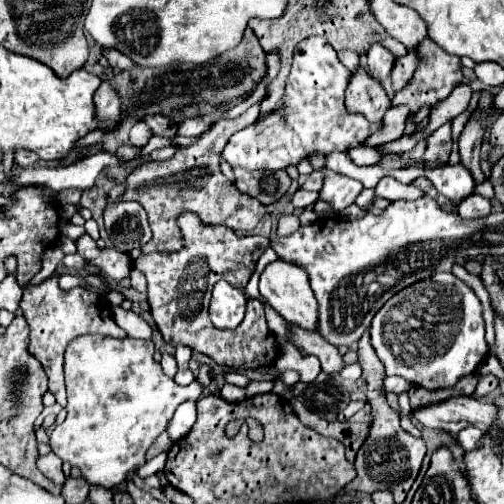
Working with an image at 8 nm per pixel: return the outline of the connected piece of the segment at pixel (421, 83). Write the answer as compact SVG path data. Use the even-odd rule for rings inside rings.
M425 38L415 50L417 54L417 68L415 68L415 74L413 78L407 82L407 86L403 88L403 92L391 100L391 106L411 106L411 108L419 108L421 104L437 104L441 100L445 100L451 90L461 84L463 80L463 66L461 66L461 60L457 56L451 56L447 54L443 48L439 48L431 38Z

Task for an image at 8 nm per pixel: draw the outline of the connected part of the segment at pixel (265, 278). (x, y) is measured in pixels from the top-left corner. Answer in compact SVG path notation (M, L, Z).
M275 260L275 262L267 264L259 276L259 292L287 322L303 326L307 330L315 330L317 306L315 306L315 296L309 286L307 272L303 268L289 264L285 260Z

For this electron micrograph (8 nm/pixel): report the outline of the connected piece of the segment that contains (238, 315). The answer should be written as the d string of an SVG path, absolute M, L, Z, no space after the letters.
M217 282L209 304L209 318L213 326L219 330L237 326L243 320L245 302L247 296L243 294L243 290L233 288L229 282Z

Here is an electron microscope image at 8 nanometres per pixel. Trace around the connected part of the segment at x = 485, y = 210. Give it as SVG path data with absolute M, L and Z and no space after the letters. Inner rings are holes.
M473 194L471 198L465 198L461 204L459 204L459 216L465 218L465 220L471 220L471 218L477 218L481 214L489 214L491 212L491 202L479 194Z

